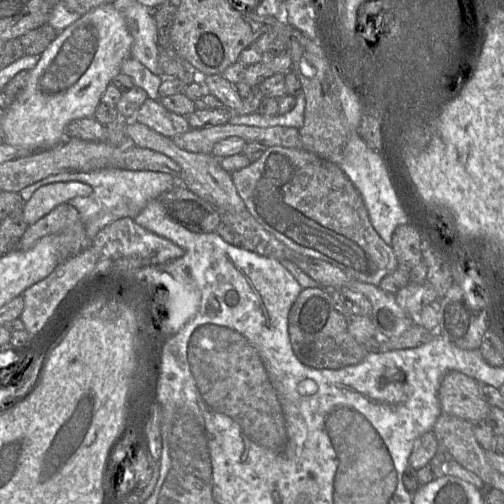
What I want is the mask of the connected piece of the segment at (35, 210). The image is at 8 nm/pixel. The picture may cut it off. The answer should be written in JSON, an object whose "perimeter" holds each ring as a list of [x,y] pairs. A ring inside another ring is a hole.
{"perimeter":[[[78,181],[57,182],[41,186],[23,204],[23,218],[28,226],[32,225],[56,206],[68,203],[72,198],[88,196],[91,193],[90,185]]]}

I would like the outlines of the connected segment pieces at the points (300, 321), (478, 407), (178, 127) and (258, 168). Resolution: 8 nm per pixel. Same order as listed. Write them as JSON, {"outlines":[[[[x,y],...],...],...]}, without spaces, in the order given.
{"outlines":[[[[317,287],[303,288],[288,315],[289,339],[297,359],[315,369],[341,369],[360,363],[366,352],[348,332],[345,317],[334,308],[326,291]]],[[[455,370],[445,373],[438,399],[442,413],[459,417],[472,423],[485,420],[490,405],[480,393],[479,383]]],[[[149,98],[138,109],[133,121],[170,139],[191,129],[186,117],[168,111],[158,100]]],[[[269,146],[268,149],[249,166],[239,169],[231,173],[232,181],[235,188],[243,200],[247,211],[276,239],[282,242],[291,250],[308,257],[324,260],[331,263],[337,268],[344,271],[352,279],[369,283],[372,285],[379,285],[380,281],[388,274],[393,272],[398,267],[398,261],[391,245],[385,243],[380,235],[374,230],[367,209],[361,198],[359,192],[351,183],[349,178],[340,169],[340,167],[316,154],[305,149],[293,149],[282,146]]]]}

